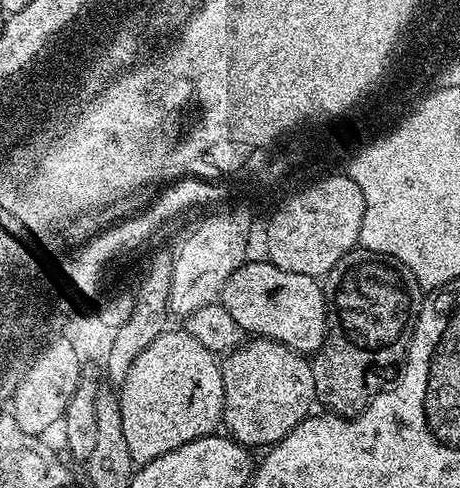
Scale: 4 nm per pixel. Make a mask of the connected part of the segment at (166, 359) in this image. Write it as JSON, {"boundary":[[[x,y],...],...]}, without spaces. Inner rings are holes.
{"boundary":[[[167,328],[135,360],[128,375],[117,386],[121,408],[121,429],[125,432],[125,445],[132,463],[142,464],[189,444],[189,440],[216,433],[223,421],[223,372],[216,355],[212,354],[186,329]]]}

